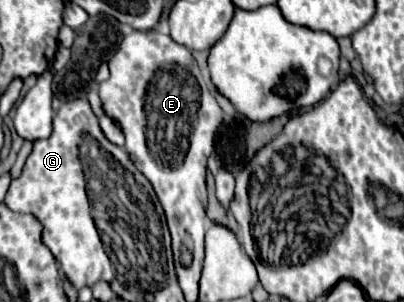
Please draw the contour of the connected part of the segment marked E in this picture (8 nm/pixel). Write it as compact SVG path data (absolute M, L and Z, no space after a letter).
M135 30L123 38L119 50L109 60L109 70L109 80L99 84L99 98L103 110L125 134L125 150L131 162L153 184L159 202L165 210L171 238L203 238L209 224L209 218L205 214L205 170L207 158L213 152L215 132L223 122L223 114L207 82L203 80L191 50L177 44L167 34Z

